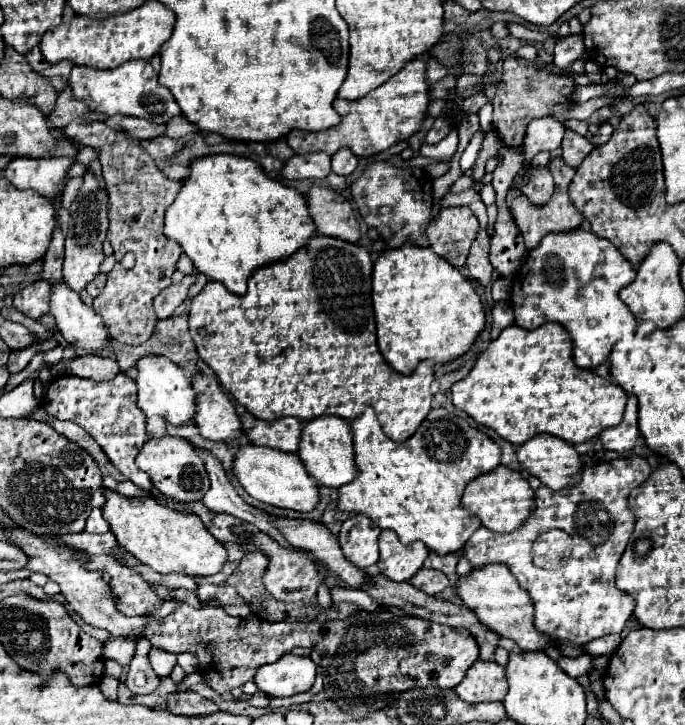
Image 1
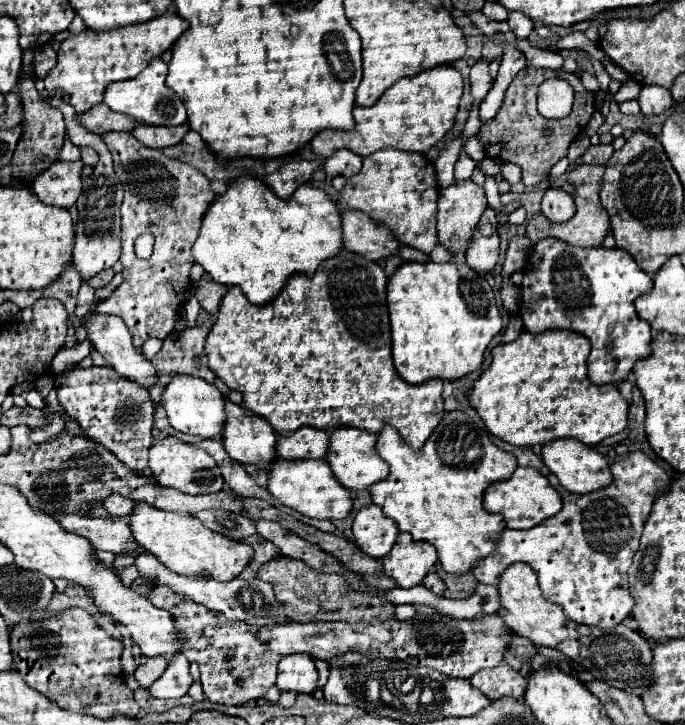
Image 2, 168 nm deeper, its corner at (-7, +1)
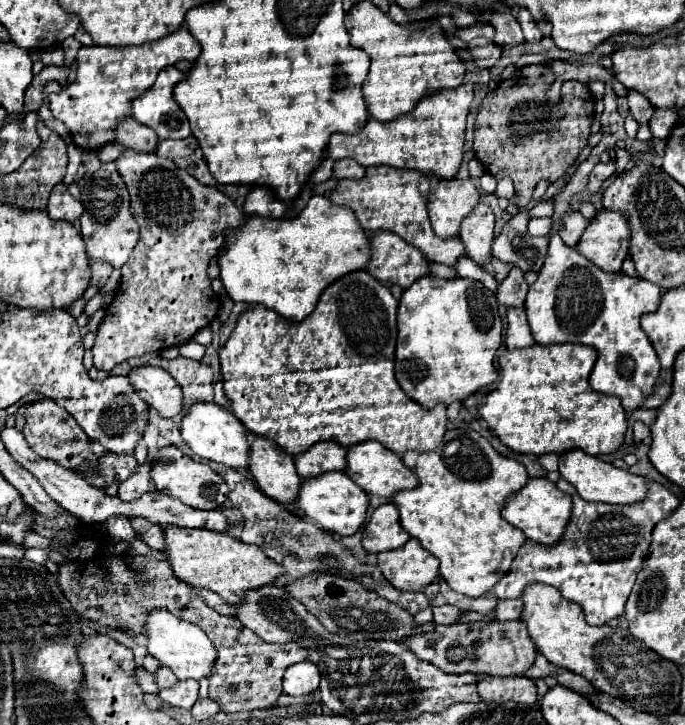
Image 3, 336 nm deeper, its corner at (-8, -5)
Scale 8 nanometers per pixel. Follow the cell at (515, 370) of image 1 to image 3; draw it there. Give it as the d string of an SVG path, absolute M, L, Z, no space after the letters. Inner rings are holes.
M564 343L564 345L532 345L528 349L504 351L498 359L500 363L500 383L494 391L484 395L478 403L480 417L488 423L494 435L510 449L526 455L562 455L572 449L582 449L588 455L604 455L616 451L624 443L624 433L628 429L626 411L618 397L602 395L594 391L588 383L588 373L598 359L598 351L588 345Z

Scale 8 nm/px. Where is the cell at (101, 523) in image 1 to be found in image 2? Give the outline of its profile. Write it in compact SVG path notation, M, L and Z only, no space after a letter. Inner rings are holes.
M107 497L107 501L103 501L103 509L109 513L111 519L123 519L131 513L131 505L133 501L127 497Z

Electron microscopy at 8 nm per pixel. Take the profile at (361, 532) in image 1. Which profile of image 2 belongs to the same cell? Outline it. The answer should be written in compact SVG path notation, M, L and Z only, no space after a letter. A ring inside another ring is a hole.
M371 503L357 511L353 519L353 535L357 547L363 553L375 559L383 559L397 541L399 529L391 519L383 517L383 511L379 507Z

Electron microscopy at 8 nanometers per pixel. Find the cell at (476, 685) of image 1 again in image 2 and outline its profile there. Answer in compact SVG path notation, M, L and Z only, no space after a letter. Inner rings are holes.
M501 663L493 669L483 669L475 673L469 681L491 701L503 699L503 697L521 699L527 689L527 679L519 671L511 669L507 663Z

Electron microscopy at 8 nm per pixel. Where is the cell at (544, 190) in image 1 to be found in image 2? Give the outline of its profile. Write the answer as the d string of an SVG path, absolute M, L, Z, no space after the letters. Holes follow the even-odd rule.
M549 187L549 189L545 189L545 195L543 195L541 213L553 223L563 223L575 215L573 197L563 189Z

